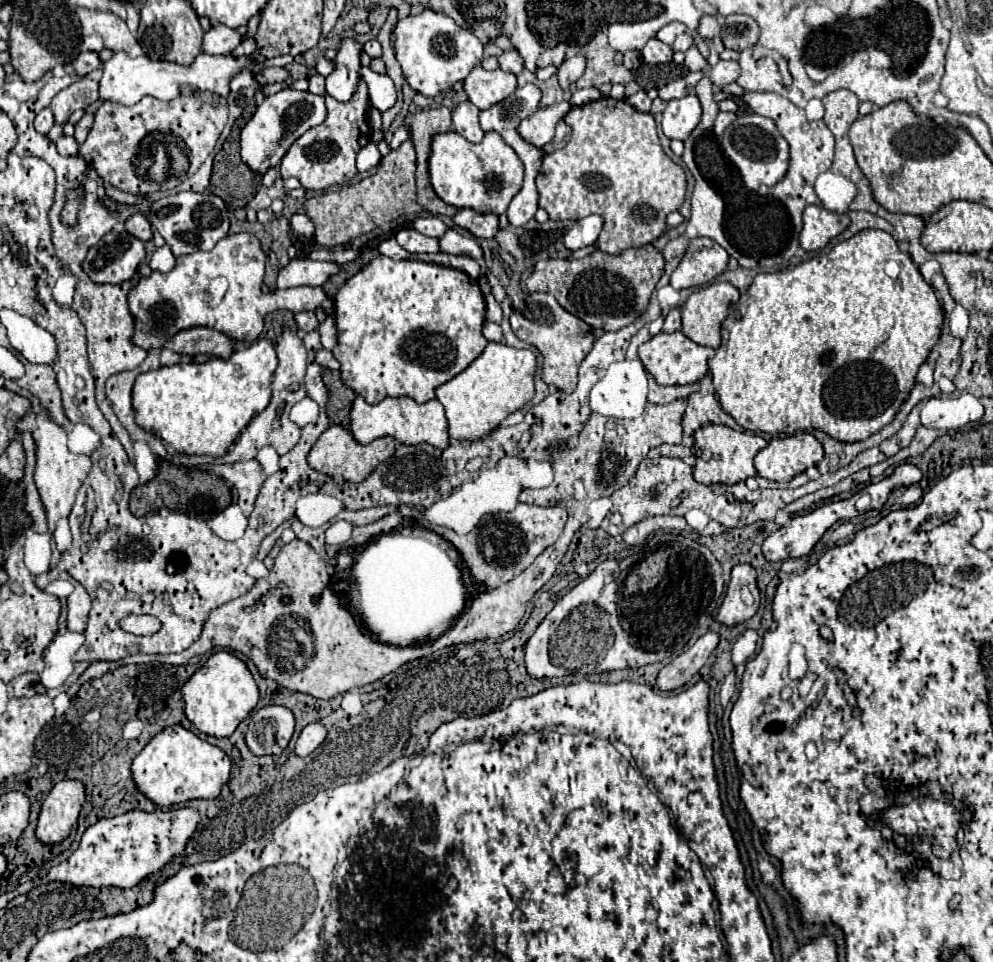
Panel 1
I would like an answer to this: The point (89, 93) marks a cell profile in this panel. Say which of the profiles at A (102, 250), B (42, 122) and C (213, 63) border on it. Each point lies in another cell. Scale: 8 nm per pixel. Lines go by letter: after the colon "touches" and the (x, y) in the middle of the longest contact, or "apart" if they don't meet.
A: apart
B: touches (53, 113)
C: touches (98, 86)

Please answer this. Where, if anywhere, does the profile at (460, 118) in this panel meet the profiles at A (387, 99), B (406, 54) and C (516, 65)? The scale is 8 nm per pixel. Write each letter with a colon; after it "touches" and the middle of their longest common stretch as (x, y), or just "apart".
A: apart
B: apart
C: apart

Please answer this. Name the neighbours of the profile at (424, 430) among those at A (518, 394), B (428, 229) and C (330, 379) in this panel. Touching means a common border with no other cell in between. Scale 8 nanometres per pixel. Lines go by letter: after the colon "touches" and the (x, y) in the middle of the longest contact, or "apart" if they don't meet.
A: touches (444, 415)
B: apart
C: touches (350, 410)

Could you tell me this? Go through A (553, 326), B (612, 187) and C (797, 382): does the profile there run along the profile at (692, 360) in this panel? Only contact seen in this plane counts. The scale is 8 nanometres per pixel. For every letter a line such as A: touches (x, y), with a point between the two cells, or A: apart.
A: apart
B: apart
C: touches (707, 361)

